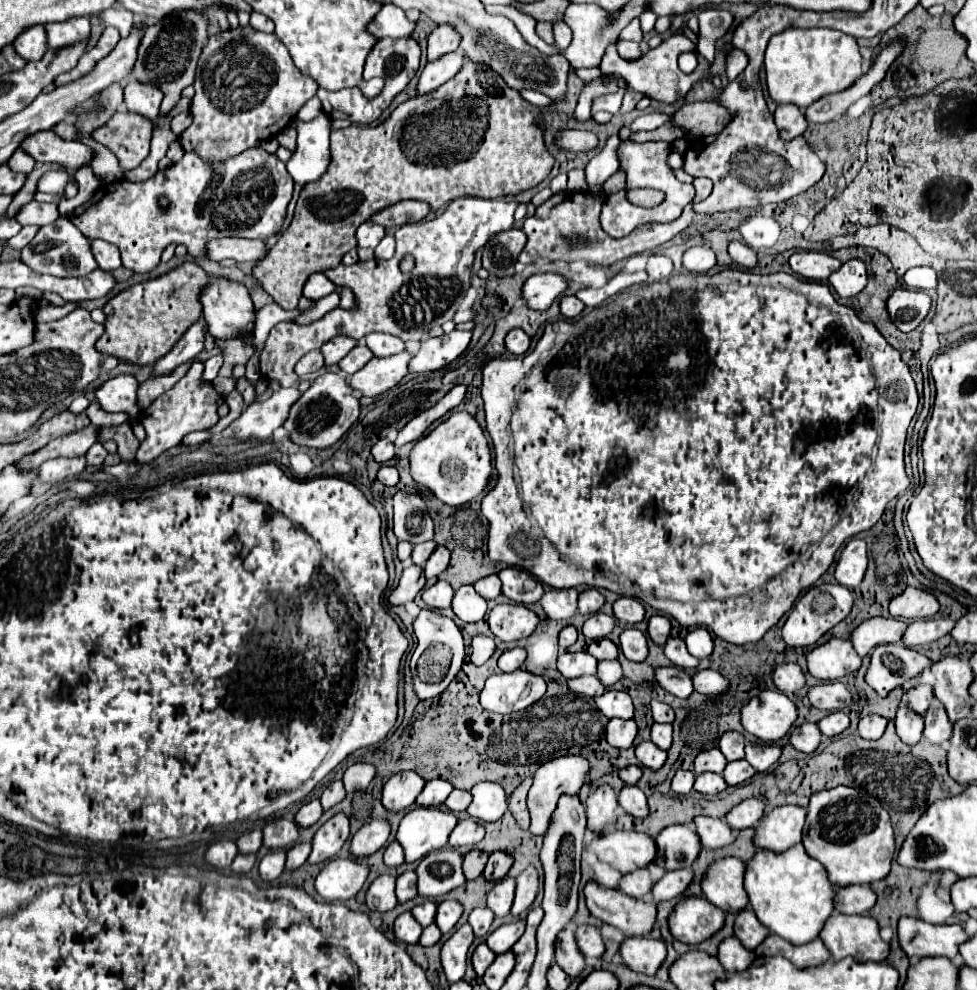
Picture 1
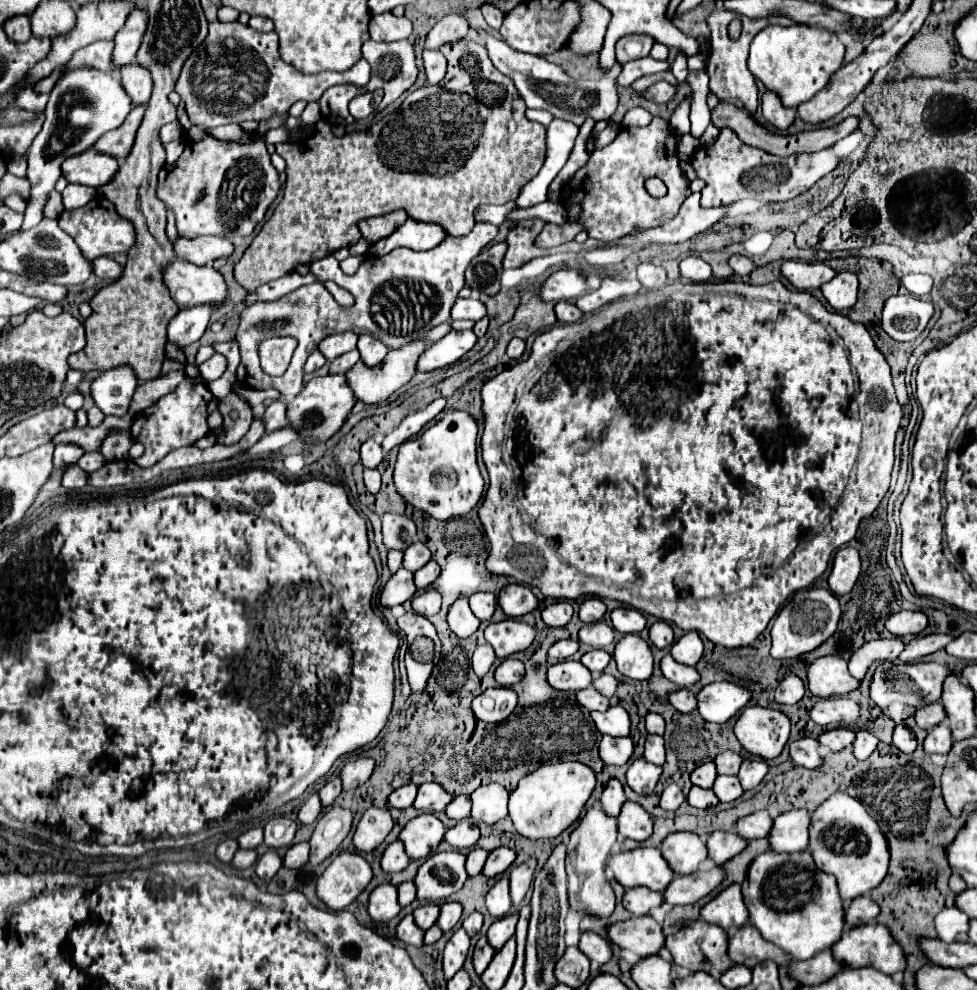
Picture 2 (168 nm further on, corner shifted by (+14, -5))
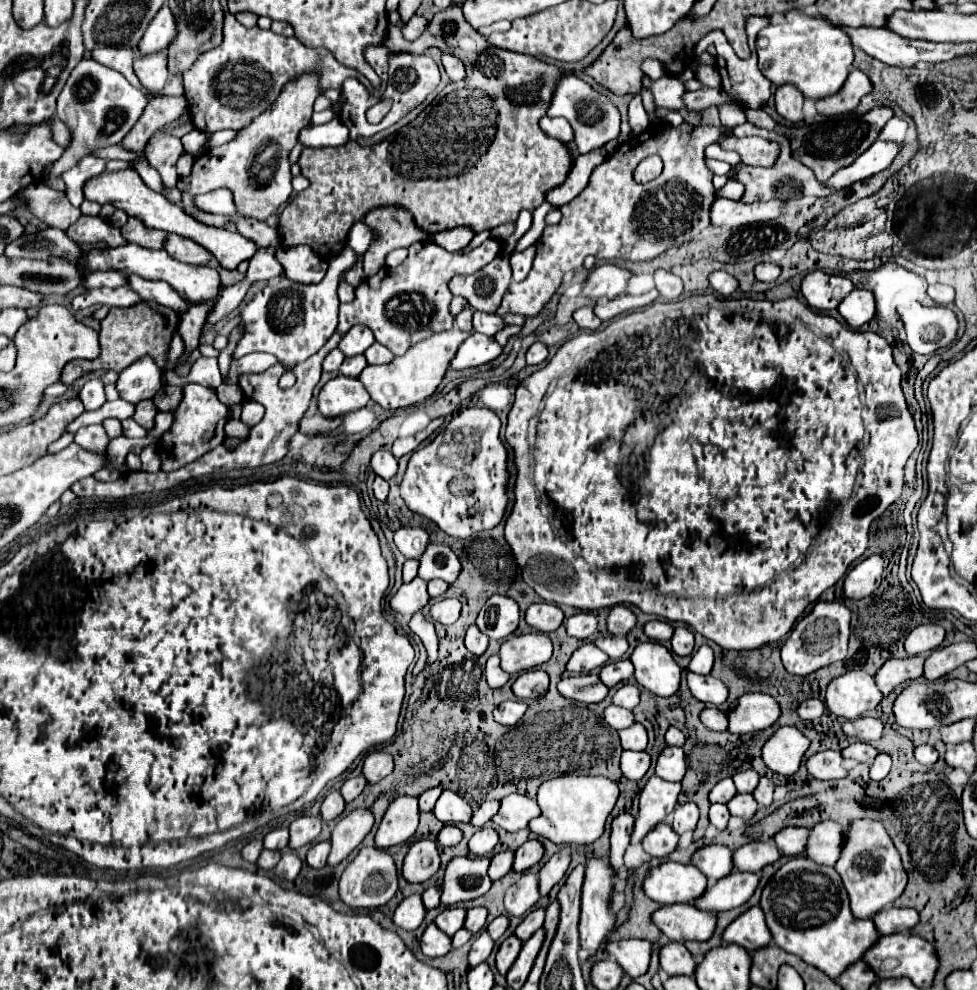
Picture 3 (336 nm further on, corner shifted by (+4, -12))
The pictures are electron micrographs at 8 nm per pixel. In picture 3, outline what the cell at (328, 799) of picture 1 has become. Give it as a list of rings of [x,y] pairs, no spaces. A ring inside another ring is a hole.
[[[356,776],[356,778],[348,778],[342,788],[340,788],[340,794],[344,798],[344,802],[352,802],[366,786],[366,780],[362,776]]]

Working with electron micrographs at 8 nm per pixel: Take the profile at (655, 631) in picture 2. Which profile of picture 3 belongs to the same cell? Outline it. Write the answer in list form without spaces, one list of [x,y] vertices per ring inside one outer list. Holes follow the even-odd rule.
[[[674,628],[674,636],[670,638],[670,644],[672,644],[672,652],[678,654],[678,656],[688,656],[692,654],[694,650],[694,636],[688,628]]]

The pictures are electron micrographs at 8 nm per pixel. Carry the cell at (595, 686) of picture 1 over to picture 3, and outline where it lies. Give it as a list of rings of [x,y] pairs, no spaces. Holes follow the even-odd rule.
[[[614,704],[606,706],[604,708],[604,720],[606,724],[610,724],[614,730],[622,730],[622,728],[628,728],[630,724],[634,724],[634,716],[630,710],[626,708],[618,708]]]

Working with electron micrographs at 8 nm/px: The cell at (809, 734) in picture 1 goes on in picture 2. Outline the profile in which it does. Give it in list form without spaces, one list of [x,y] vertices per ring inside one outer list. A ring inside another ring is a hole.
[[[804,737],[790,743],[790,759],[794,761],[794,765],[806,769],[818,769],[824,763],[824,759],[818,753],[818,741],[812,737]]]

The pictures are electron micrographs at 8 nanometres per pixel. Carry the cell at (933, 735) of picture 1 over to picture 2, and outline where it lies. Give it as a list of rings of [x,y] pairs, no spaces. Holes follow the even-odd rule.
[[[944,721],[944,725],[936,725],[936,729],[928,731],[924,751],[930,755],[930,753],[948,753],[950,749],[952,749],[952,731],[950,725]]]

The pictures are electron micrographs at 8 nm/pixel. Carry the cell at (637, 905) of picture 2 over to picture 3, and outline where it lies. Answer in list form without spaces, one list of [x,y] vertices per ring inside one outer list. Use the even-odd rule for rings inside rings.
[[[668,904],[652,912],[652,922],[670,940],[708,940],[716,926],[716,914],[696,910],[692,904]]]

